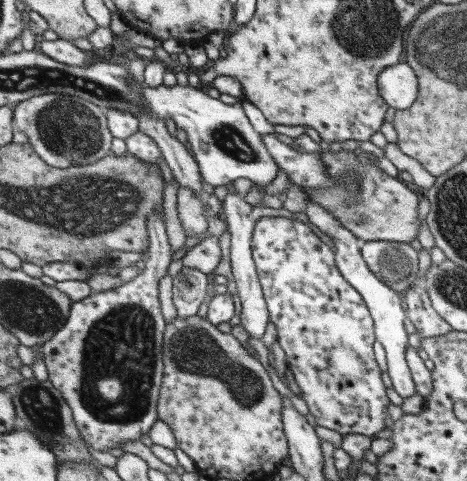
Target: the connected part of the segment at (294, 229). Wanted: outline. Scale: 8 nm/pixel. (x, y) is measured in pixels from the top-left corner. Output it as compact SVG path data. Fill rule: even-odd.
M263 217L253 232L252 253L264 290L271 322L276 327L277 342L287 357L287 368L293 374L301 396L317 425L341 435L364 434L372 437L385 430L391 400L383 384L383 372L375 360L375 326L366 299L351 286L337 268L336 252L325 244L309 224L293 217Z

